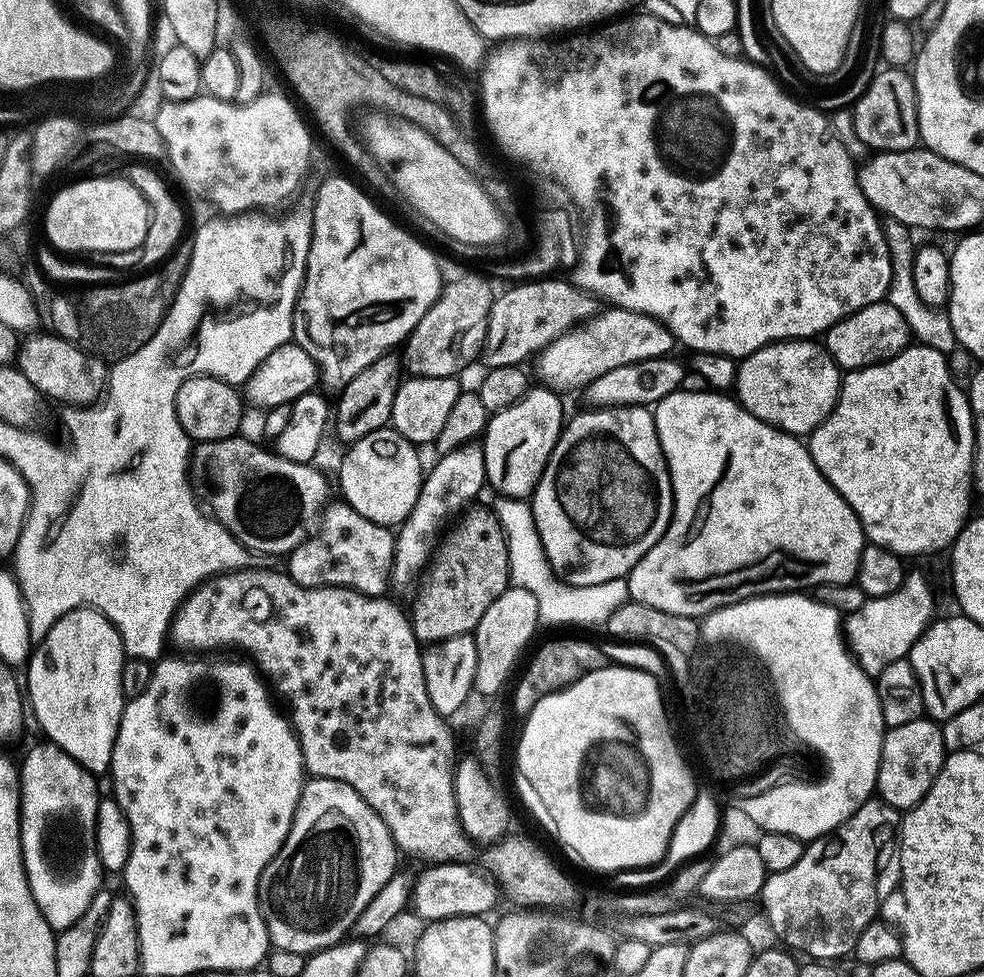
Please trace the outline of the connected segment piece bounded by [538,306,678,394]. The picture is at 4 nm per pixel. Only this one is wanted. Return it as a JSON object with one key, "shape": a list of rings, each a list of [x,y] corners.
{"shape":[[[615,306],[609,312],[598,314],[591,320],[559,336],[539,353],[540,376],[547,387],[564,394],[567,388],[583,389],[591,380],[614,370],[614,366],[626,366],[643,360],[667,357],[678,341],[667,325],[641,312],[631,312]]]}

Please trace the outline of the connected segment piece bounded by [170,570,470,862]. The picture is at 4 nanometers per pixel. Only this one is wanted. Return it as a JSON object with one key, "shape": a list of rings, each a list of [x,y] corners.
{"shape":[[[287,571],[280,572],[225,572],[205,581],[188,596],[180,607],[176,619],[170,629],[171,639],[177,640],[184,648],[220,648],[223,644],[237,644],[256,655],[255,663],[265,673],[276,679],[276,688],[288,699],[292,707],[290,722],[296,729],[300,739],[300,749],[304,755],[304,767],[313,777],[321,776],[338,782],[346,782],[371,806],[382,818],[384,825],[390,830],[392,840],[401,853],[410,852],[422,856],[426,862],[456,862],[470,847],[470,841],[464,835],[456,810],[456,792],[452,789],[454,779],[454,759],[452,760],[452,732],[448,729],[449,721],[432,709],[430,694],[426,694],[426,678],[424,677],[424,657],[422,645],[412,632],[409,617],[395,608],[388,598],[378,596],[361,596],[352,588],[329,586],[326,588],[303,588],[298,582],[291,580]]]}

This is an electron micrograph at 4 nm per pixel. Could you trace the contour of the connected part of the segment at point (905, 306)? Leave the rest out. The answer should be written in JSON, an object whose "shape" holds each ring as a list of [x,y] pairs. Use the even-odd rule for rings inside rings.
{"shape":[[[885,217],[882,222],[884,237],[886,238],[887,249],[890,250],[892,278],[891,285],[888,288],[886,297],[887,303],[890,303],[907,322],[909,333],[928,348],[936,349],[944,355],[951,355],[952,351],[957,351],[956,335],[953,327],[950,326],[950,320],[945,311],[939,308],[933,308],[925,303],[919,297],[914,287],[913,260],[917,245],[913,242],[913,231],[906,227],[904,223],[897,219]]]}

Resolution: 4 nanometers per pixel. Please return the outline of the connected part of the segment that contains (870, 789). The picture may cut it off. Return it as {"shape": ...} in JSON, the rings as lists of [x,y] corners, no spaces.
{"shape":[[[781,592],[752,596],[748,600],[714,610],[699,621],[699,626],[705,641],[711,642],[718,630],[726,630],[728,636],[741,636],[748,640],[748,644],[756,644],[760,652],[771,655],[774,671],[778,678],[782,678],[784,704],[788,704],[788,716],[792,716],[796,732],[800,732],[800,736],[808,739],[808,744],[816,744],[816,748],[828,756],[828,780],[820,780],[820,784],[792,784],[792,788],[776,788],[776,792],[768,792],[768,796],[747,800],[738,809],[739,815],[749,816],[753,825],[764,832],[790,834],[805,842],[832,832],[876,792],[878,762],[886,731],[873,677],[864,673],[846,647],[841,613],[818,602],[811,595]]]}

